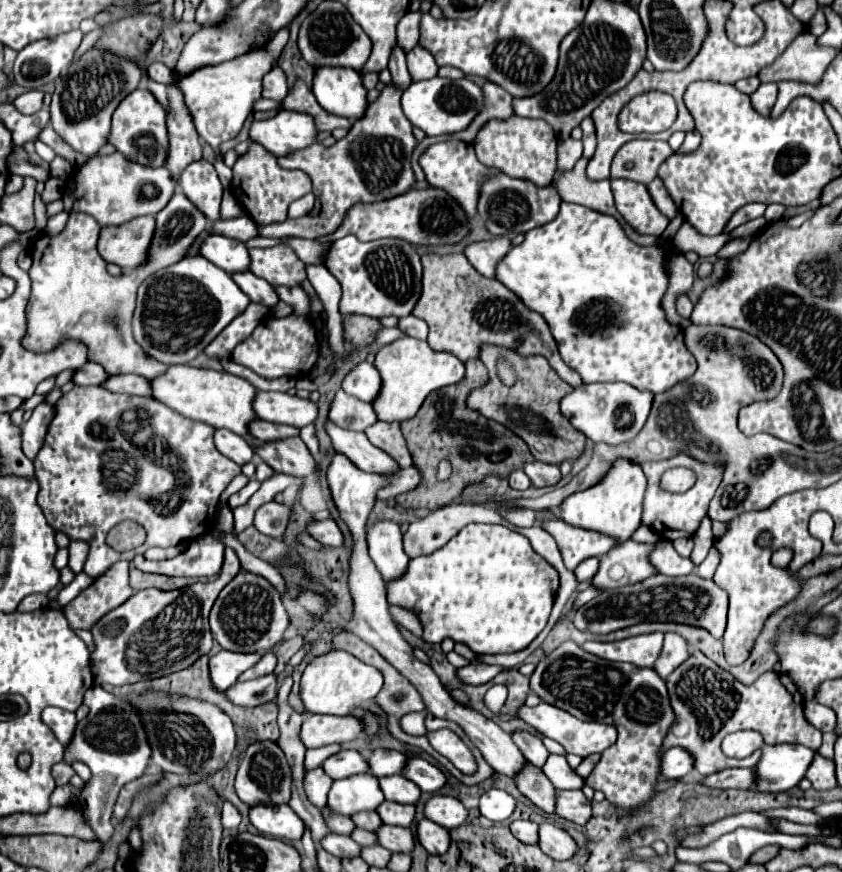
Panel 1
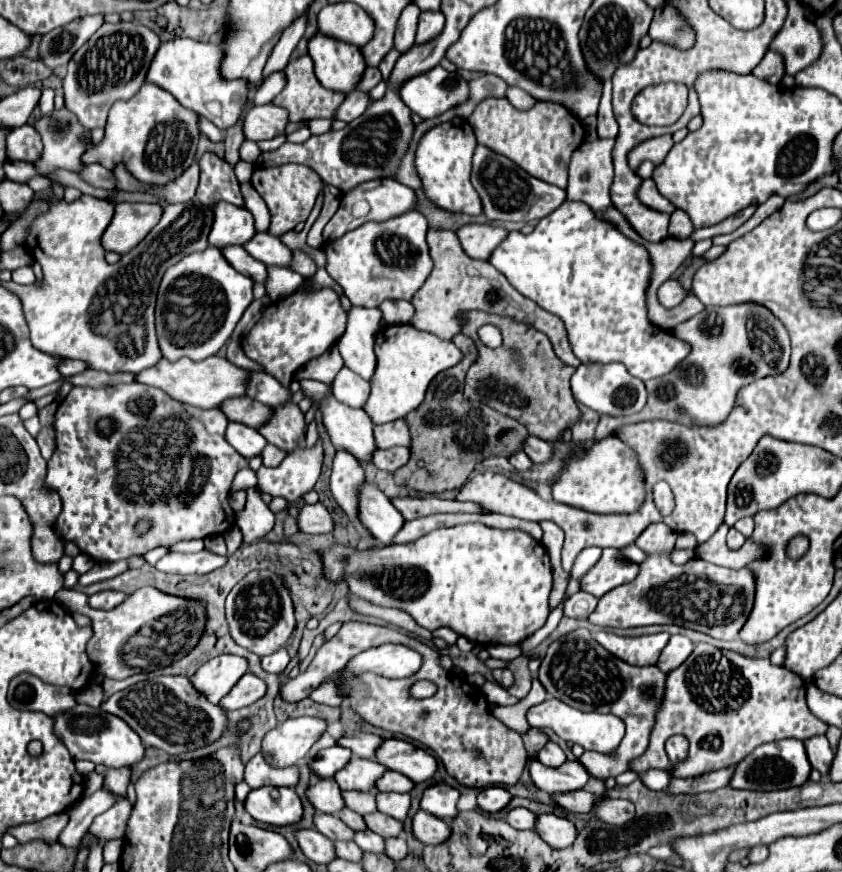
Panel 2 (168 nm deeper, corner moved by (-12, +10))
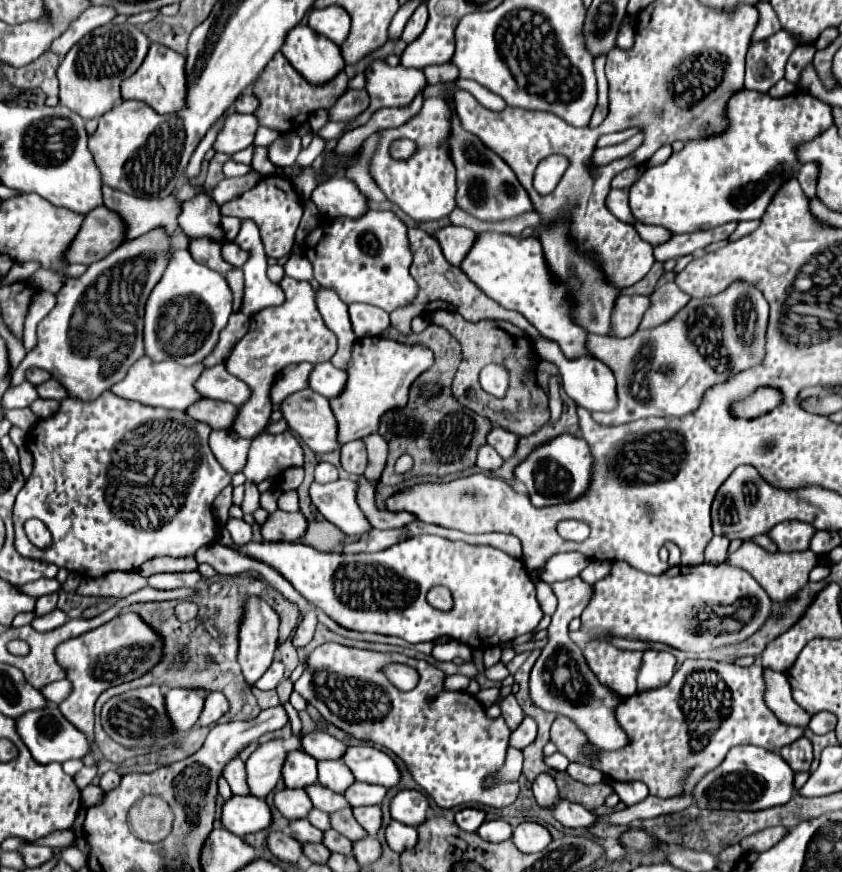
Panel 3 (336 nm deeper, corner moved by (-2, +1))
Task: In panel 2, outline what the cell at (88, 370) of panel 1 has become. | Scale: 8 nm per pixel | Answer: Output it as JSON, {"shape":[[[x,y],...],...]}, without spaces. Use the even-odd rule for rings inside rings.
{"shape":[[[68,359],[68,361],[60,363],[58,369],[60,369],[60,375],[64,375],[64,377],[72,377],[72,375],[78,375],[78,373],[88,371],[88,363],[78,361],[78,359]]]}

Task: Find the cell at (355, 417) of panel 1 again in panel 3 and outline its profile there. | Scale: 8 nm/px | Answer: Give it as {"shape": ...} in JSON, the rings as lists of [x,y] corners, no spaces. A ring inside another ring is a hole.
{"shape":[[[320,362],[310,372],[308,388],[326,396],[326,398],[334,398],[334,394],[342,392],[344,382],[346,382],[346,372],[344,370],[332,366],[330,362]]]}

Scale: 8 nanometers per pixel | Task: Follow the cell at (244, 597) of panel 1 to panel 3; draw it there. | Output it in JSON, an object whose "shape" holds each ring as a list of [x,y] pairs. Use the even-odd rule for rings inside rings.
{"shape":[[[252,596],[246,604],[246,618],[240,628],[240,652],[238,662],[242,666],[244,680],[254,686],[258,678],[268,670],[278,646],[278,614]]]}

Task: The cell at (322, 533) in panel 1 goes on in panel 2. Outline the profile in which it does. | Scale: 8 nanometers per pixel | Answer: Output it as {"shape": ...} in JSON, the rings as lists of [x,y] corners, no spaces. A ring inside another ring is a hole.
{"shape":[[[322,503],[304,505],[300,509],[298,527],[304,533],[330,533],[334,529],[334,519]]]}

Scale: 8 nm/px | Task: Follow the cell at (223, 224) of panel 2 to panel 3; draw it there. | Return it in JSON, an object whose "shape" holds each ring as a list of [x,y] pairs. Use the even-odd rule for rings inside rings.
{"shape":[[[198,192],[194,198],[186,200],[182,206],[182,214],[178,216],[180,230],[188,238],[214,238],[218,242],[224,242],[222,230],[220,230],[220,208],[218,204],[206,194]]]}

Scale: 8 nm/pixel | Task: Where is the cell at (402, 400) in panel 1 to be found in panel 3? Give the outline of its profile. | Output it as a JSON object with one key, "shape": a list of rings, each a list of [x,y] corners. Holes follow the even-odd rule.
{"shape":[[[380,336],[360,338],[352,348],[352,358],[346,368],[346,386],[342,394],[330,398],[330,408],[338,422],[338,442],[346,444],[374,434],[378,430],[378,418],[386,410],[406,404],[410,382],[414,382],[422,370],[430,368],[432,362],[432,352],[422,346],[406,346]]]}

